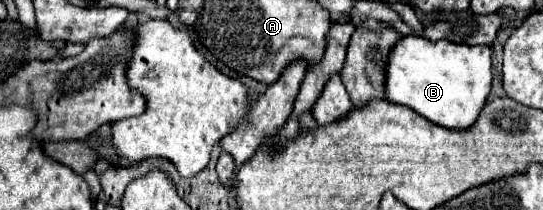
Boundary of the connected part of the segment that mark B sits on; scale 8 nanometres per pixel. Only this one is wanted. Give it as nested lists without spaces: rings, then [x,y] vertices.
[[[407,35],[395,47],[391,47],[391,55],[387,59],[387,71],[385,71],[385,99],[391,103],[399,103],[405,107],[411,107],[425,119],[429,119],[435,125],[447,127],[447,129],[467,129],[475,123],[479,111],[483,109],[489,89],[491,89],[491,47],[487,45],[459,45],[439,39],[429,41],[425,37]]]

